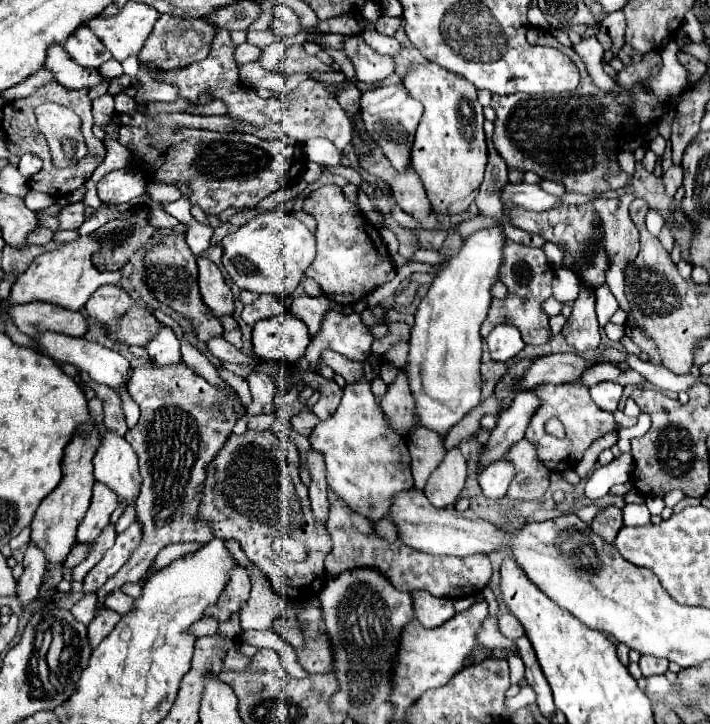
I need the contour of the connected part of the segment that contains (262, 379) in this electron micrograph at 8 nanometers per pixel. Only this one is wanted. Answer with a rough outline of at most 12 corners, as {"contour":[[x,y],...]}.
{"contour":[[271,374],[247,378],[253,402],[247,414],[275,412]]}

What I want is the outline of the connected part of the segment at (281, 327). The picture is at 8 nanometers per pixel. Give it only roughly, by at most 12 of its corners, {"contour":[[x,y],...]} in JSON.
{"contour":[[291,312],[253,326],[255,356],[295,364],[311,336]]}

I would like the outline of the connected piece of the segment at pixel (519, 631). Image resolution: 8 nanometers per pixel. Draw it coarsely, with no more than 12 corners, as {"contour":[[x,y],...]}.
{"contour":[[509,612],[499,614],[503,636],[517,640],[525,634],[521,622]]}

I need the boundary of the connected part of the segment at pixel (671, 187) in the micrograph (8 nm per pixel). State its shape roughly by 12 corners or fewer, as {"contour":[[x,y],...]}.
{"contour":[[673,164],[663,174],[665,192],[675,196],[683,184],[683,168]]}

